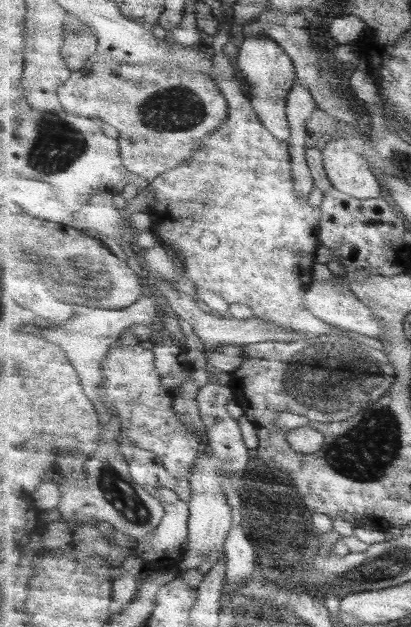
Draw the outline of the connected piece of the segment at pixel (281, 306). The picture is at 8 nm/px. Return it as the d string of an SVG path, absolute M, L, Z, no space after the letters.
M222 48L215 49L213 51L215 62L215 79L220 85L220 88L225 92L226 98L229 100L229 119L217 130L208 135L199 144L199 147L194 151L193 157L187 162L182 164L181 167L175 168L165 172L164 175L158 176L156 180L151 182L154 186L154 204L152 204L152 216L155 220L156 229L155 235L160 238L161 244L165 246L171 246L178 252L181 252L186 259L186 274L198 288L205 288L214 292L217 292L221 297L224 297L230 304L247 304L252 307L255 312L255 316L267 320L266 322L274 322L274 324L280 324L284 328L290 328L294 332L302 332L309 338L322 336L324 334L336 334L340 332L340 328L334 328L334 326L324 322L321 318L318 318L311 310L308 310L305 305L305 298L309 294L309 290L314 276L314 264L316 264L316 256L319 252L320 246L320 224L322 224L322 207L320 209L314 209L310 201L304 201L300 199L300 195L297 192L297 181L294 180L293 173L293 158L291 155L291 144L278 140L277 136L274 136L273 132L270 132L269 128L265 127L263 120L258 116L255 106L253 105L253 99L248 98L246 90L244 90L241 82L237 79L238 67L233 59L228 57L228 54L224 53Z

